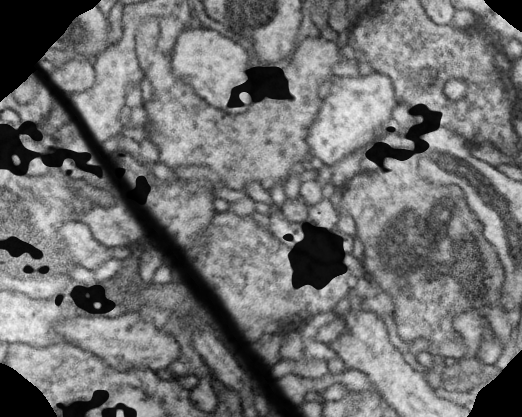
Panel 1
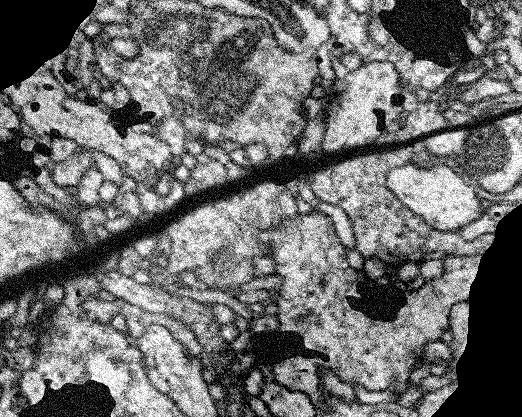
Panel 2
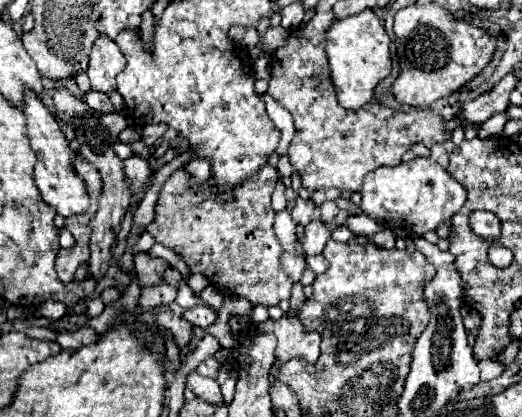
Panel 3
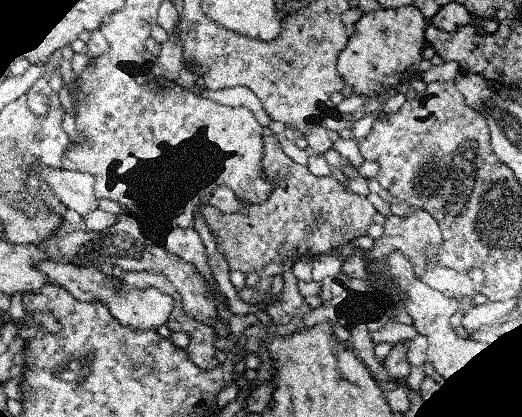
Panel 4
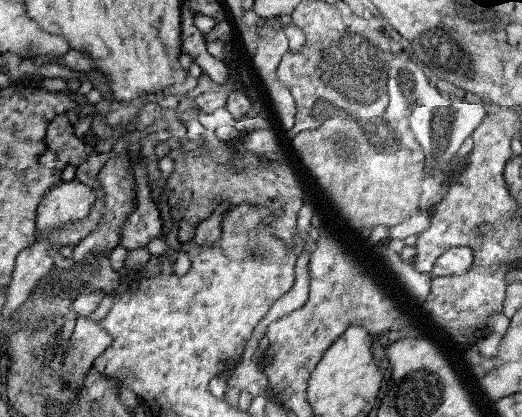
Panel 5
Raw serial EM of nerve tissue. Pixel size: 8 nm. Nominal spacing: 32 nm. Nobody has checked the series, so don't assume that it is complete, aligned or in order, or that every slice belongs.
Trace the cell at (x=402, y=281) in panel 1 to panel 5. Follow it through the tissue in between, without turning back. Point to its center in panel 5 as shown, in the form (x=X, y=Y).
(x=360, y=164)

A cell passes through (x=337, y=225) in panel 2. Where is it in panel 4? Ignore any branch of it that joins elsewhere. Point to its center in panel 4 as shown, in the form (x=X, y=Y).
(x=236, y=97)

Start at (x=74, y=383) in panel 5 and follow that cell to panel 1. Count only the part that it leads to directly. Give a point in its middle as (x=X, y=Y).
(x=77, y=237)

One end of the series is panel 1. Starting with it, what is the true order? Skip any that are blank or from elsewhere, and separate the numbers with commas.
1, 2, 3, 4, 5

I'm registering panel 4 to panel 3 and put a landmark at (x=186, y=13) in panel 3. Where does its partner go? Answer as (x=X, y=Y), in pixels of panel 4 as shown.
(x=96, y=97)

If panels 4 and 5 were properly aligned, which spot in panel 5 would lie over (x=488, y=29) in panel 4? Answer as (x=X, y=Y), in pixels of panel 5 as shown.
(x=481, y=227)

